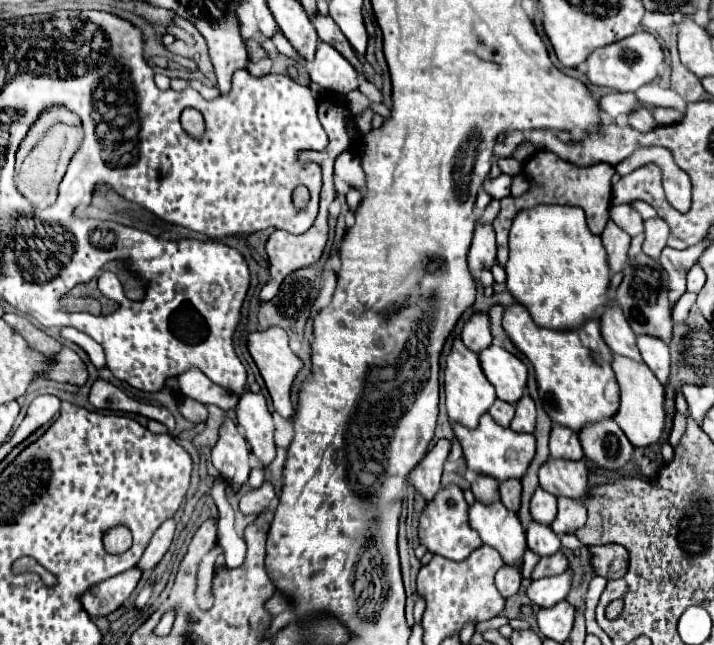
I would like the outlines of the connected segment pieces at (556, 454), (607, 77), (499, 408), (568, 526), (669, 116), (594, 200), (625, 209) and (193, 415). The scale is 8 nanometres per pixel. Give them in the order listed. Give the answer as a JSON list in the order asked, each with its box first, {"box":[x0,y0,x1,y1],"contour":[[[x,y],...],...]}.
[{"box":[550,425,584,461],"contour":[[[554,425],[550,433],[550,453],[554,459],[574,459],[574,461],[582,459],[584,451],[578,433],[568,427]]]},{"box":[586,31,664,93],"contour":[[[636,31],[634,35],[630,35],[626,39],[620,39],[616,43],[610,43],[606,47],[592,51],[586,59],[586,65],[588,65],[586,77],[590,79],[592,85],[608,87],[612,91],[620,91],[620,93],[636,91],[642,85],[652,83],[658,77],[662,61],[664,61],[664,53],[662,53],[662,47],[656,41],[656,37],[646,31]]]},{"box":[488,399,514,427],"contour":[[[498,399],[498,401],[492,405],[492,409],[488,409],[488,413],[494,417],[496,423],[500,423],[502,427],[508,427],[510,421],[512,421],[512,417],[514,417],[514,405],[504,403],[504,401]]]},{"box":[552,497,586,535],"contour":[[[558,497],[558,515],[552,521],[552,529],[556,535],[564,533],[574,533],[586,523],[586,507],[580,499],[568,499],[568,497]]]},{"box":[652,107,682,125],"contour":[[[656,107],[656,109],[652,109],[652,117],[656,119],[658,125],[672,125],[682,119],[682,111],[668,109],[668,107]]]},{"box":[494,151,614,265],"contour":[[[536,151],[532,157],[532,189],[520,197],[504,197],[502,209],[498,217],[494,219],[494,231],[496,231],[496,241],[498,241],[498,261],[506,265],[508,259],[508,231],[514,215],[520,209],[534,207],[540,203],[554,203],[554,205],[572,205],[572,207],[582,207],[586,213],[588,227],[594,235],[600,235],[608,223],[608,209],[610,209],[610,187],[612,187],[612,175],[614,167],[608,163],[596,163],[592,167],[576,167],[564,159],[560,159],[552,151]]]},{"box":[610,205,644,235],"contour":[[[614,205],[610,209],[610,219],[628,235],[638,235],[644,231],[642,227],[642,217],[636,209],[632,209],[630,205]]]},{"box":[178,397,208,423],"contour":[[[183,397],[181,399],[178,408],[185,419],[196,421],[196,423],[202,423],[202,421],[206,421],[206,417],[208,417],[208,411],[206,411],[206,407],[204,407],[202,403],[188,397]]]}]

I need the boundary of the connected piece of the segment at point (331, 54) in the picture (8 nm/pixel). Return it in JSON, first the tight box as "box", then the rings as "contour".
{"box":[310,43,358,93],"contour":[[[322,43],[316,51],[314,61],[310,63],[310,77],[314,83],[324,87],[326,91],[350,93],[358,89],[358,71],[328,43]]]}

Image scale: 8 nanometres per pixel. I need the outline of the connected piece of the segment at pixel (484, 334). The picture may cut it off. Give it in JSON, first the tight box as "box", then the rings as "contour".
{"box":[462,311,492,353],"contour":[[[480,311],[480,313],[470,315],[470,319],[466,321],[466,325],[462,329],[462,341],[468,349],[472,349],[476,353],[480,353],[482,349],[486,349],[492,343],[488,313]]]}

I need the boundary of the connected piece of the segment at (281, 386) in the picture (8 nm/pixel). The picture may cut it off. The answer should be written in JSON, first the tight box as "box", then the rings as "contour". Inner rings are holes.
{"box":[246,327,302,419],"contour":[[[268,327],[264,331],[254,331],[246,337],[246,345],[248,351],[266,383],[266,389],[272,397],[274,409],[278,415],[290,419],[292,417],[292,399],[290,399],[290,385],[294,381],[294,377],[298,375],[298,371],[302,369],[302,361],[292,353],[292,349],[288,347],[288,335],[282,327]]]}

